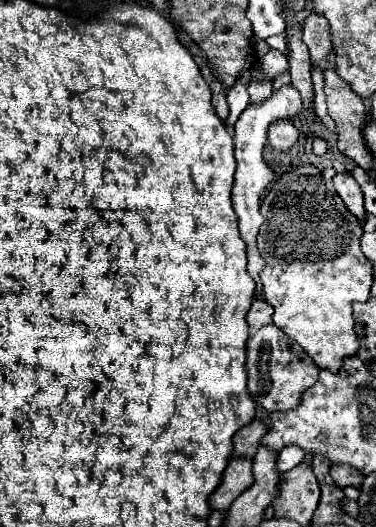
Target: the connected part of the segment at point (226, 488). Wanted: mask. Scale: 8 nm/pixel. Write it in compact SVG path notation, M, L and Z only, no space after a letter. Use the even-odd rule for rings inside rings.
M234 457L234 459L230 459L218 491L214 491L214 495L210 497L210 507L216 509L216 511L228 509L232 505L232 501L240 493L244 493L252 483L254 483L252 457Z

